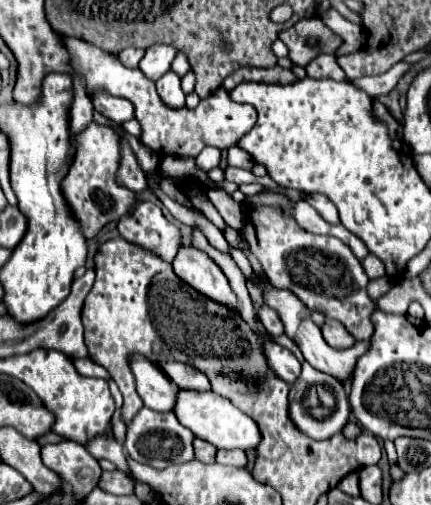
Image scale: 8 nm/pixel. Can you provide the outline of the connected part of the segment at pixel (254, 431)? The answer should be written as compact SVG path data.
M178 390L176 392L176 408L172 412L180 420L180 424L184 424L188 430L192 430L192 434L196 438L202 438L202 440L214 444L216 448L250 450L250 448L256 448L260 442L258 424L250 416L246 416L244 412L234 408L234 404L228 398L224 398L212 390L208 390L208 392Z

